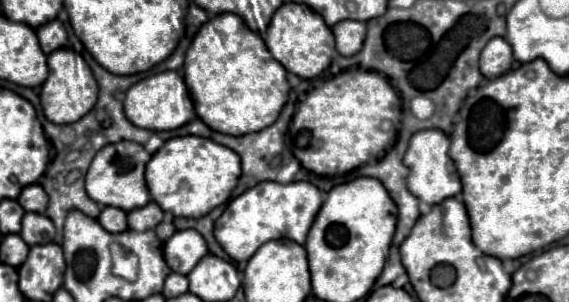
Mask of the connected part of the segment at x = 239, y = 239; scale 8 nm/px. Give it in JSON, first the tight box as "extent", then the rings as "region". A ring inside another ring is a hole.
{"extent":[215,181,323,261],"region":[[[263,181],[251,189],[247,189],[243,195],[235,197],[225,213],[215,223],[215,239],[223,247],[223,251],[233,261],[249,261],[253,253],[271,239],[291,239],[299,245],[305,243],[307,231],[321,209],[323,197],[321,191],[307,181],[297,183],[273,183]]]}

